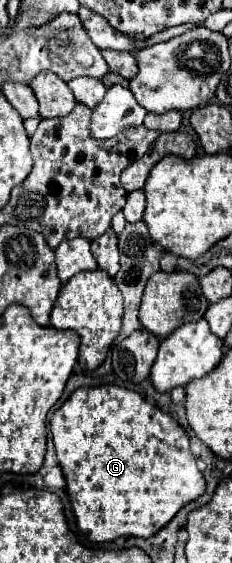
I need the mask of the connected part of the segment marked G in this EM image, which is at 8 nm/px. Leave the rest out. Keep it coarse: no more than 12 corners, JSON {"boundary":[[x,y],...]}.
{"boundary":[[81,387],[49,429],[77,529],[149,537],[205,493],[189,435]]}

